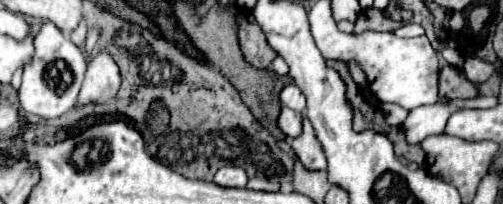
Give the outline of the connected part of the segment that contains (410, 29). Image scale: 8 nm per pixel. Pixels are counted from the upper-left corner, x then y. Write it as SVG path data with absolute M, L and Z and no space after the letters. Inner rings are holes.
M406 23L394 32L401 38L411 38L415 36L424 35L425 31L422 26L415 23Z

